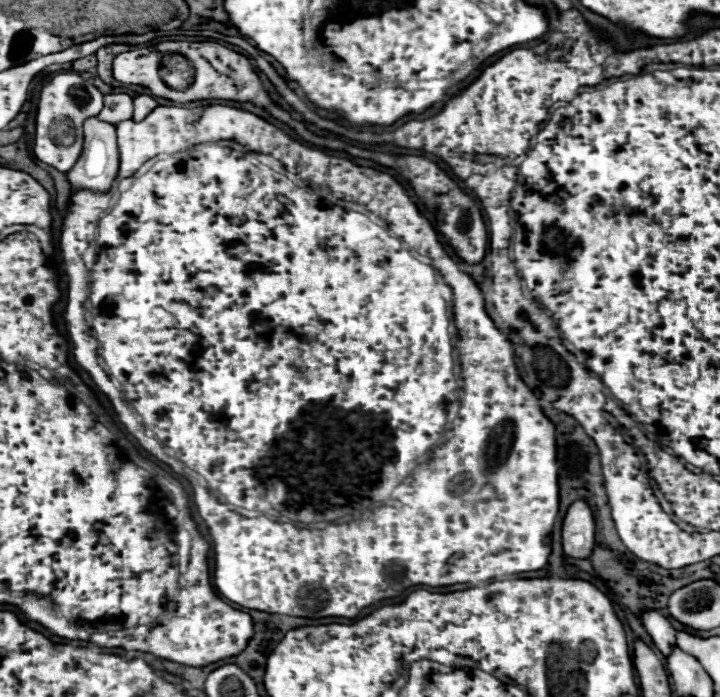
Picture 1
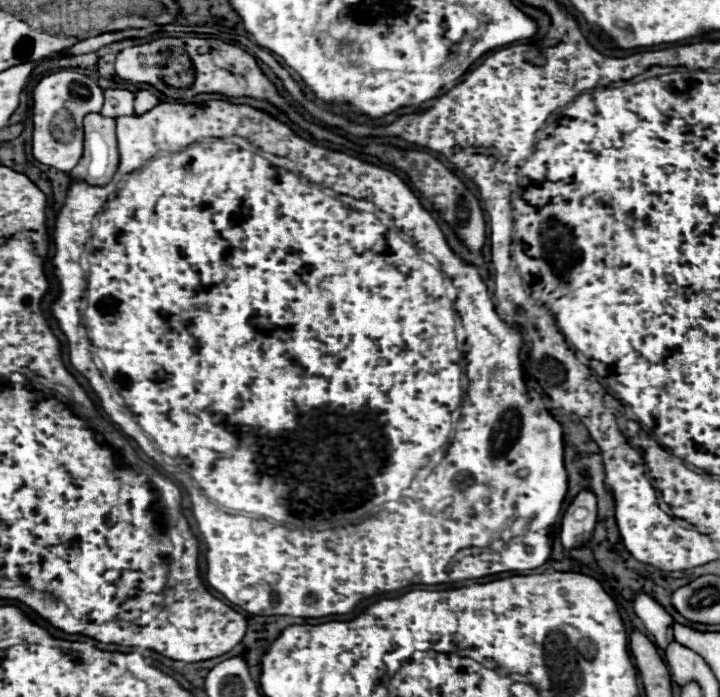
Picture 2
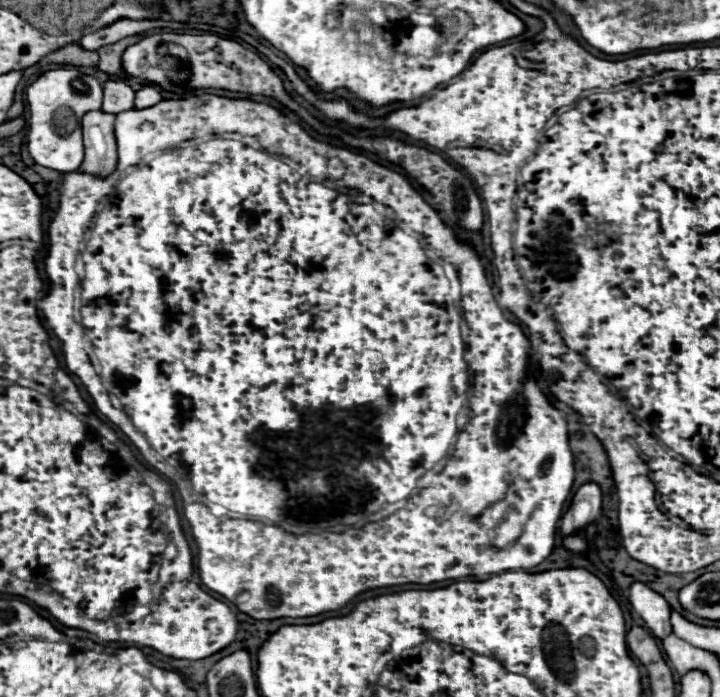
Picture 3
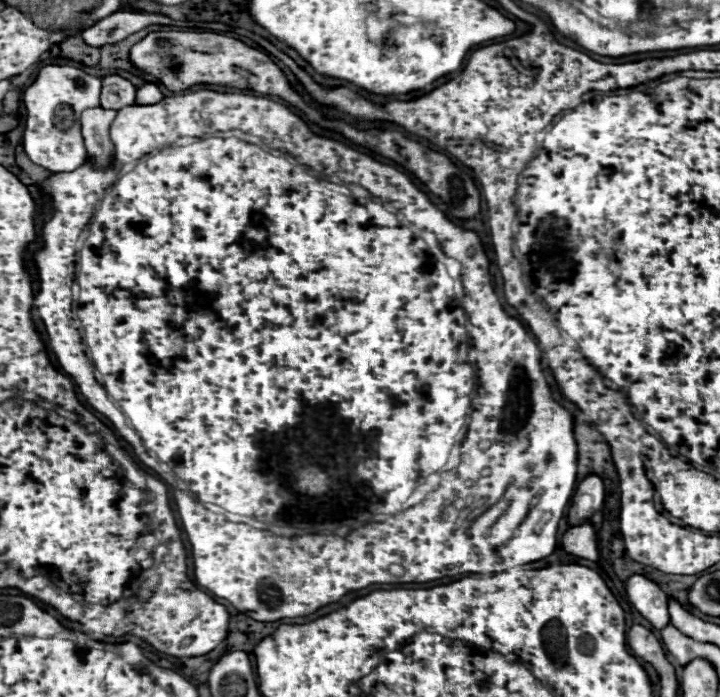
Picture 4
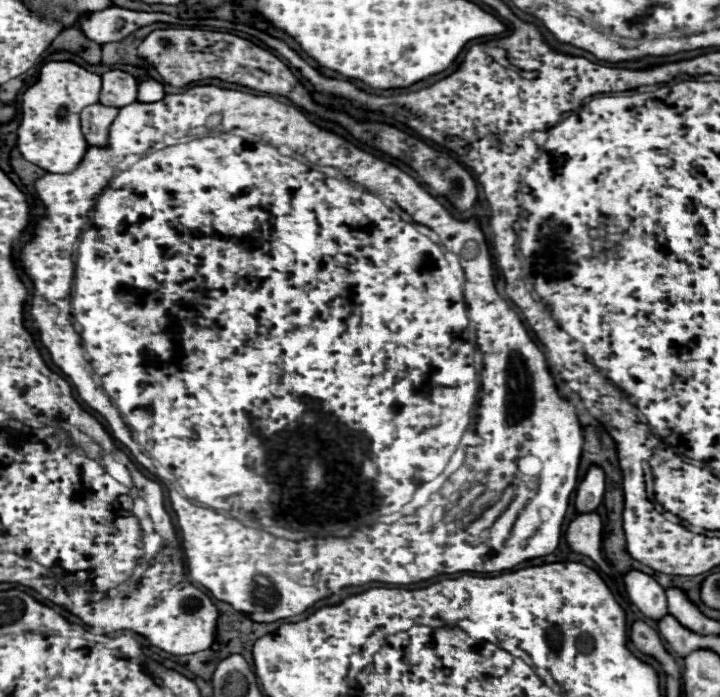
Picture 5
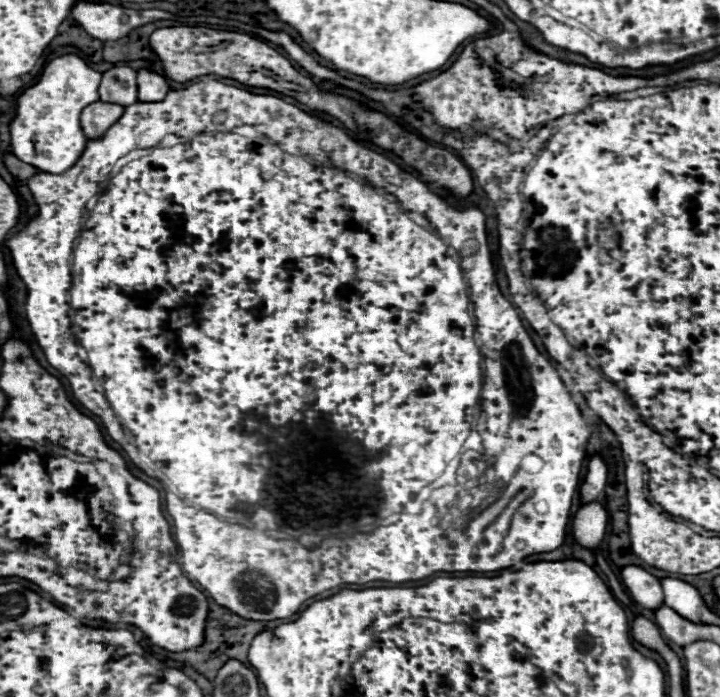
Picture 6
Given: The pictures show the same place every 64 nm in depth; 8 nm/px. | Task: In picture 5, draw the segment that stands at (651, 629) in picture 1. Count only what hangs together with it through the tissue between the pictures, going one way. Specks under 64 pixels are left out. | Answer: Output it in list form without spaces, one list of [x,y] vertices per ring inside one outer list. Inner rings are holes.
[[[630,570],[624,574],[624,586],[630,602],[648,618],[658,620],[668,612],[664,588],[652,576],[638,570]]]

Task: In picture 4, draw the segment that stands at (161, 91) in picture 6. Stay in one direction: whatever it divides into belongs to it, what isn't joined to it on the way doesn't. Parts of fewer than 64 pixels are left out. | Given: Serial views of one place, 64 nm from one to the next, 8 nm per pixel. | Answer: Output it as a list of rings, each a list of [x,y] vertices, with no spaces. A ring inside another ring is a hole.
[[[144,84],[142,88],[138,88],[136,104],[156,104],[162,98],[164,98],[164,94],[160,92],[160,88],[156,84]]]

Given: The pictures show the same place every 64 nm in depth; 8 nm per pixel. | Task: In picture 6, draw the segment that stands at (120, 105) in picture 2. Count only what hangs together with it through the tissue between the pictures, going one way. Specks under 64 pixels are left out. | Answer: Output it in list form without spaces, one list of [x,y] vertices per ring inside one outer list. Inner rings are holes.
[[[128,66],[106,70],[100,82],[100,100],[122,104],[122,106],[130,106],[138,102],[136,72]]]

